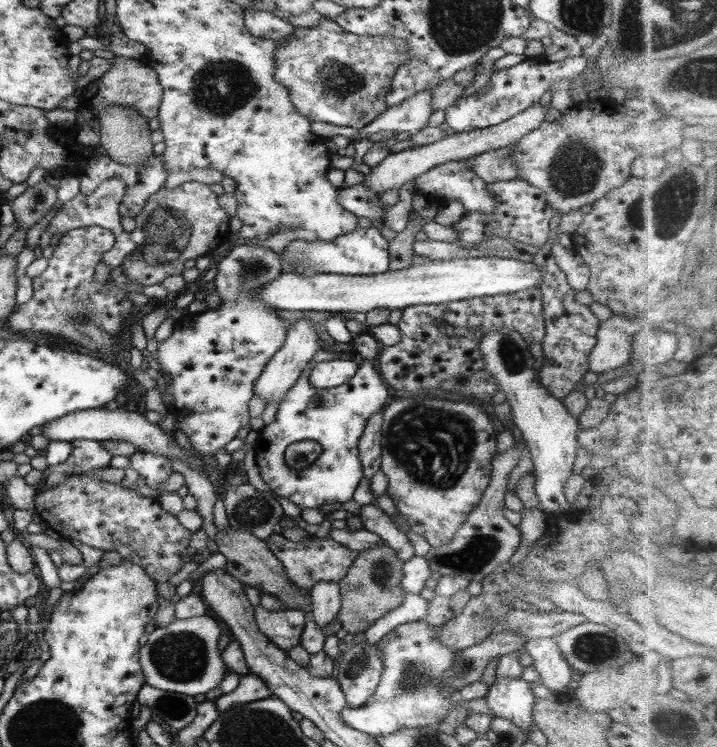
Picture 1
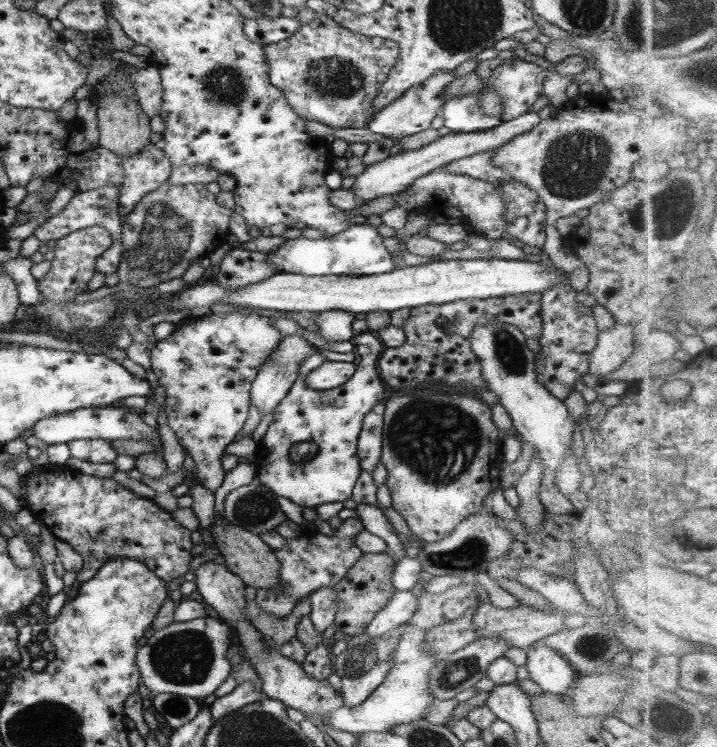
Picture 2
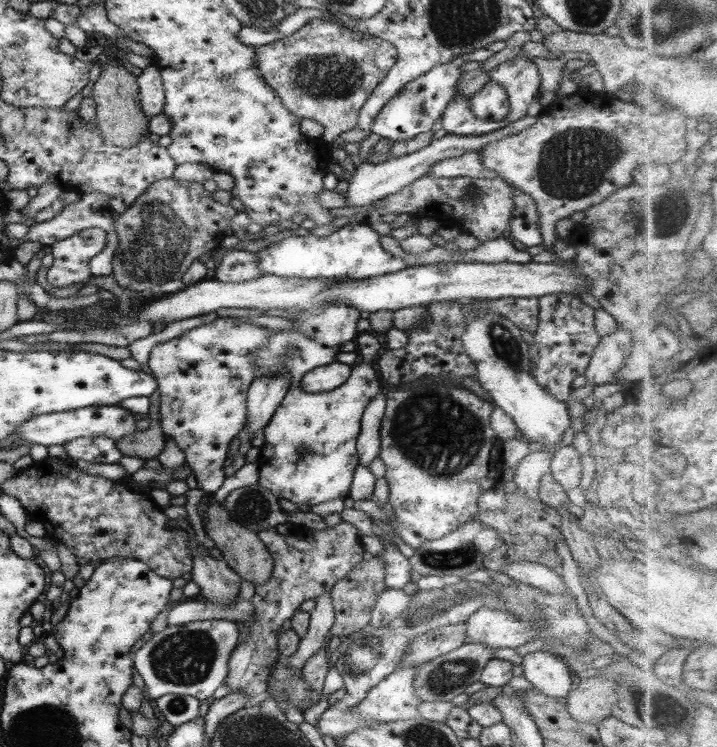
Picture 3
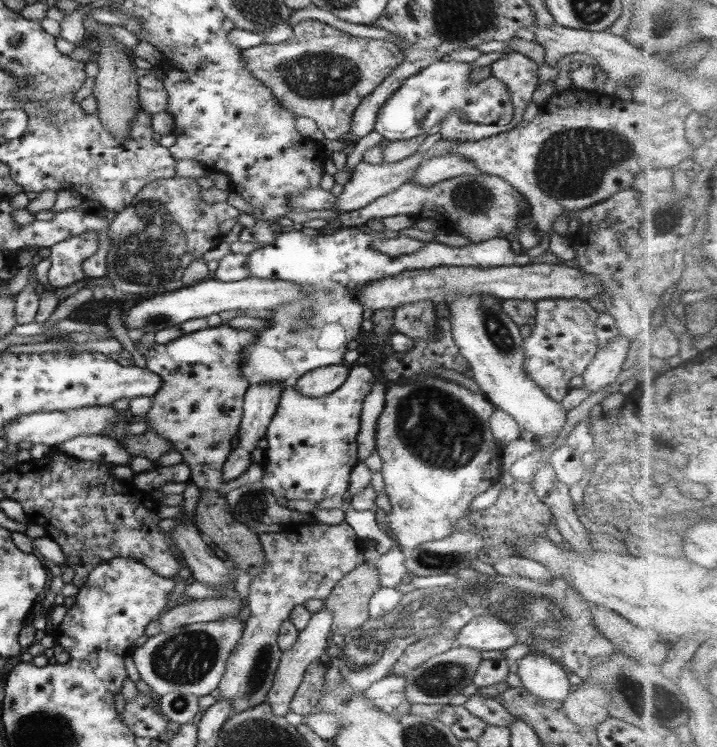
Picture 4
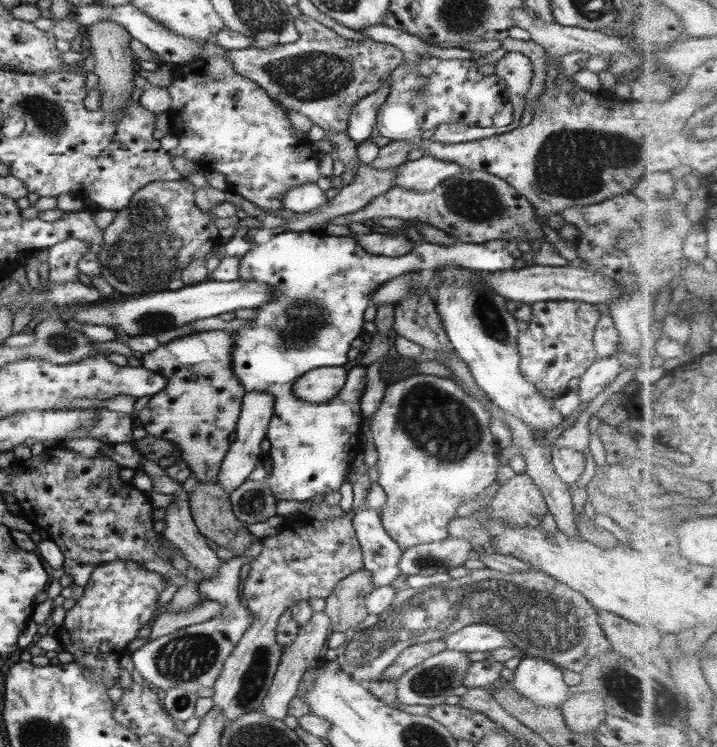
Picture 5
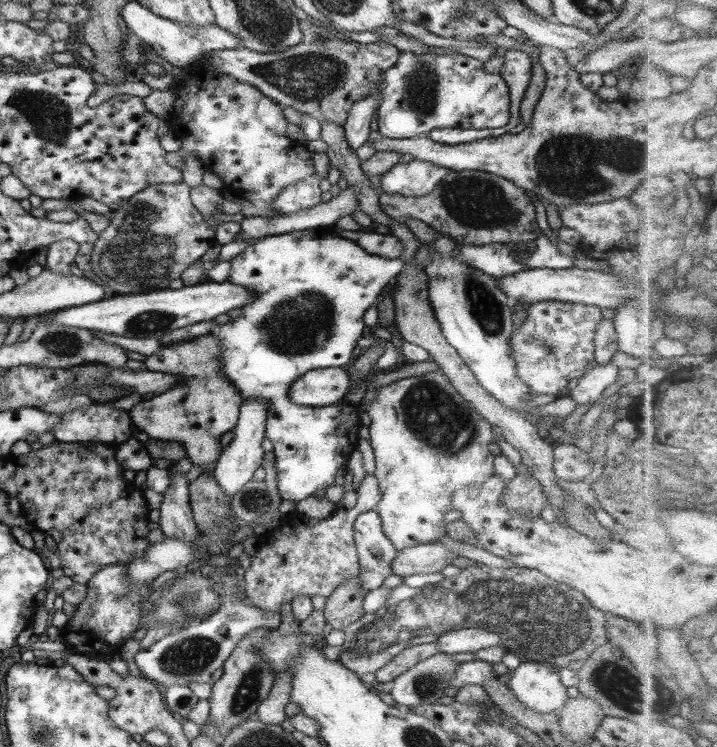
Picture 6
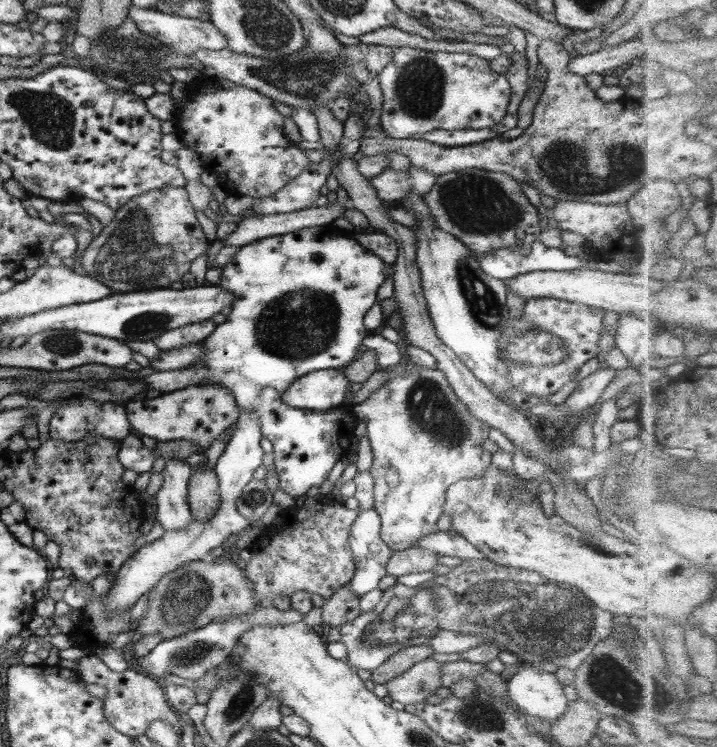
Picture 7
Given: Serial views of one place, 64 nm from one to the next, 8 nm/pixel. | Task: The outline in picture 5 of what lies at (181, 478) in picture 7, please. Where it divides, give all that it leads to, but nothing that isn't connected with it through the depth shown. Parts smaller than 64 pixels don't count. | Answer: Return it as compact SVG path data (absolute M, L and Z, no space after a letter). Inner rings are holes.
M182 483L179 490L171 495L173 496L173 502L165 506L166 516L163 520L166 522L166 527L161 535L170 541L172 546L182 551L183 557L199 571L200 579L210 580L219 573L219 568L222 566L224 560L216 555L216 551L212 550L212 548L206 544L206 538L200 534L201 532L198 530L191 515L189 497L182 488Z

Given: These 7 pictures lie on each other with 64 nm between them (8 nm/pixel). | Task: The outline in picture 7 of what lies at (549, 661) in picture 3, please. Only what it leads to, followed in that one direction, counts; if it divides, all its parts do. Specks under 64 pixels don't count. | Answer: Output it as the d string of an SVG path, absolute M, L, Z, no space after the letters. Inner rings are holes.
M522 664L507 682L509 697L529 715L554 722L567 709L563 684L554 673L531 664Z

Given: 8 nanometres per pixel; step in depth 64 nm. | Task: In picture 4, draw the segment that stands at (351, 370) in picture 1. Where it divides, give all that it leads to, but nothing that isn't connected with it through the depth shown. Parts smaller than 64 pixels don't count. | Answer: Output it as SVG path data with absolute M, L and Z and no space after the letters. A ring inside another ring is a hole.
M324 365L323 367L308 371L296 383L296 392L308 398L322 398L336 392L348 378L350 366Z

